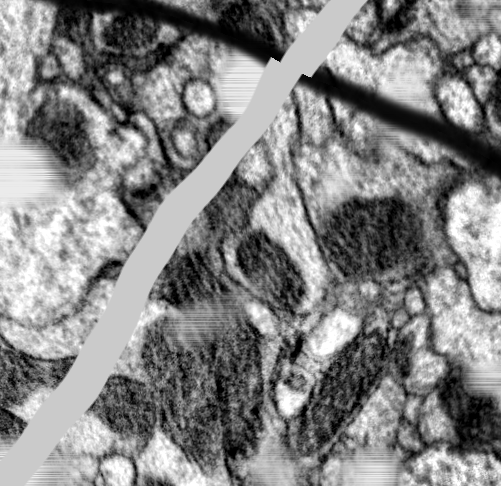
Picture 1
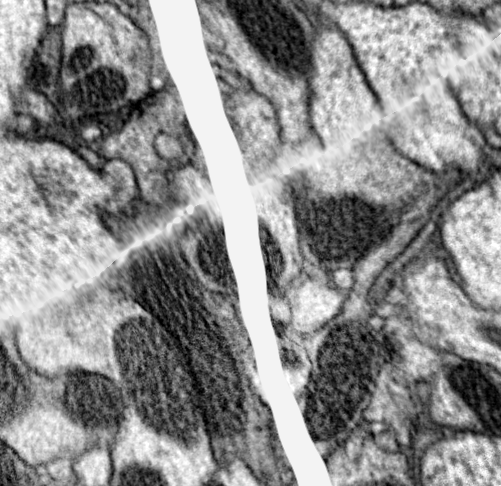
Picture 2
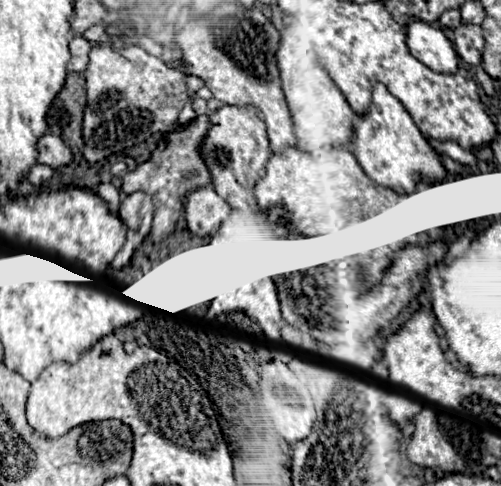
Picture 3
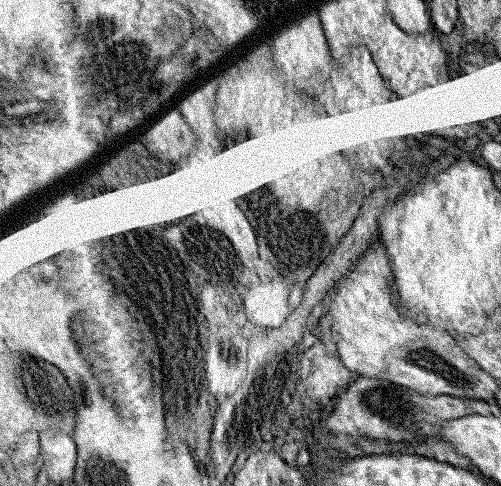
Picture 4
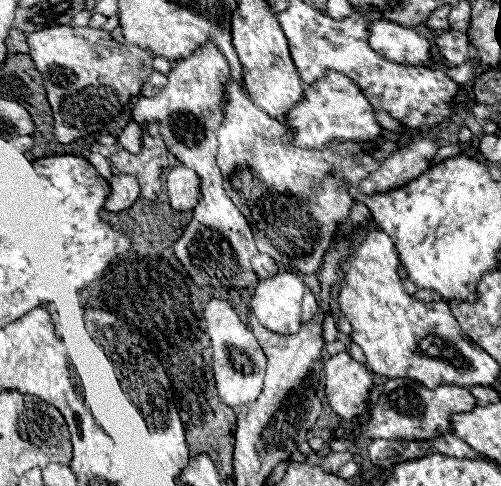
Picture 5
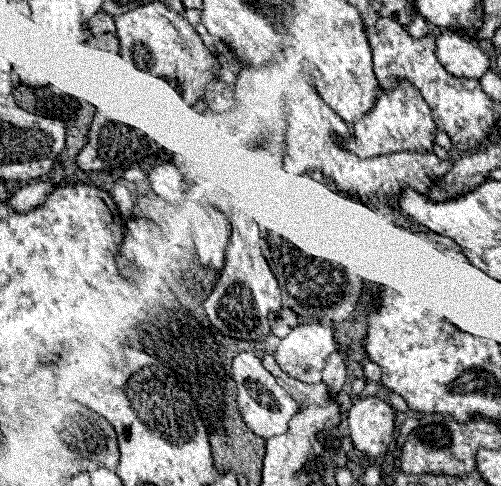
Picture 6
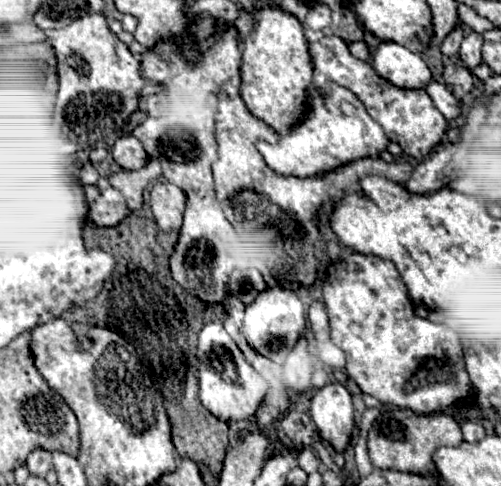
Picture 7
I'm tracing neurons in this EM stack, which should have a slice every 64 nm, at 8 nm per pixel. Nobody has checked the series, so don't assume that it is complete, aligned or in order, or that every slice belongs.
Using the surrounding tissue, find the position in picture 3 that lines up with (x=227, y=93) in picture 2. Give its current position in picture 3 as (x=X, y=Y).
(x=218, y=123)

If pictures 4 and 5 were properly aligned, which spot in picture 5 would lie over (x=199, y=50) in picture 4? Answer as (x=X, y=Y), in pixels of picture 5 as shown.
(x=164, y=79)

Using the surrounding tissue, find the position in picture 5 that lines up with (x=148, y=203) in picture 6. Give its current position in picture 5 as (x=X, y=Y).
(x=122, y=161)

